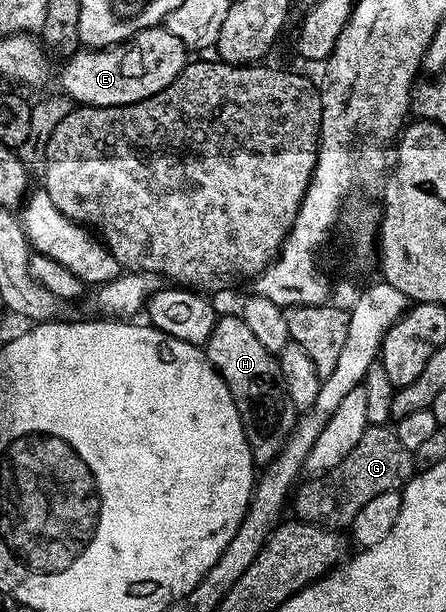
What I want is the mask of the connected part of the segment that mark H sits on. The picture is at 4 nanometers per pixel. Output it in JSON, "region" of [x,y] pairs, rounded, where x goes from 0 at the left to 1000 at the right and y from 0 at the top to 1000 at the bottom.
{"region":[[[493,515],[460,564],[460,580],[493,618],[513,631],[531,670],[545,685],[549,716],[563,730],[574,760],[596,761],[635,735],[637,722],[661,698],[666,668],[655,660],[623,587],[549,533],[543,515]]]}

